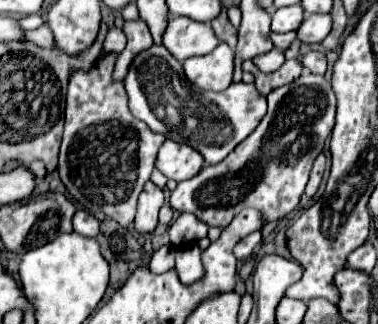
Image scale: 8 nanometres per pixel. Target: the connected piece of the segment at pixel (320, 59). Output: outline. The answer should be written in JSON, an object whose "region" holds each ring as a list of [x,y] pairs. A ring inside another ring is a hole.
{"region":[[[312,50],[302,56],[304,68],[308,68],[312,74],[324,74],[326,72],[326,56],[318,50]]]}

